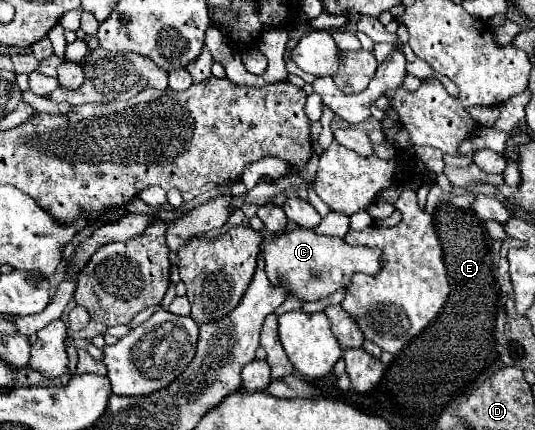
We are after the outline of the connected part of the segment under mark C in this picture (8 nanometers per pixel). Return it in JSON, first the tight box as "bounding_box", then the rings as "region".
{"bounding_box":[261,227,383,301],"region":[[[297,227],[293,231],[285,231],[279,237],[265,239],[261,245],[267,277],[271,283],[285,283],[291,289],[291,295],[301,301],[319,301],[329,297],[341,287],[347,287],[355,273],[377,275],[383,269],[381,253],[377,247],[367,245],[349,245],[341,237],[317,235],[315,229]]]}

